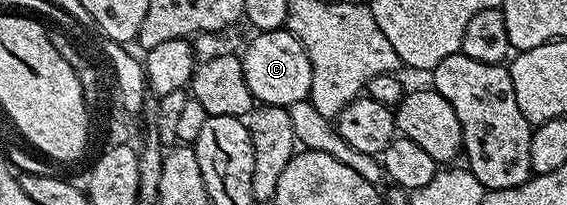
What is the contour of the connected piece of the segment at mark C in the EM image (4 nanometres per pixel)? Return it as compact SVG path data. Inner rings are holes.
M287 29L274 31L261 31L253 34L252 40L247 40L242 51L242 62L244 64L244 76L246 85L250 85L250 93L257 104L266 107L286 107L294 105L294 101L302 101L309 98L311 93L311 63L303 48L302 41Z

